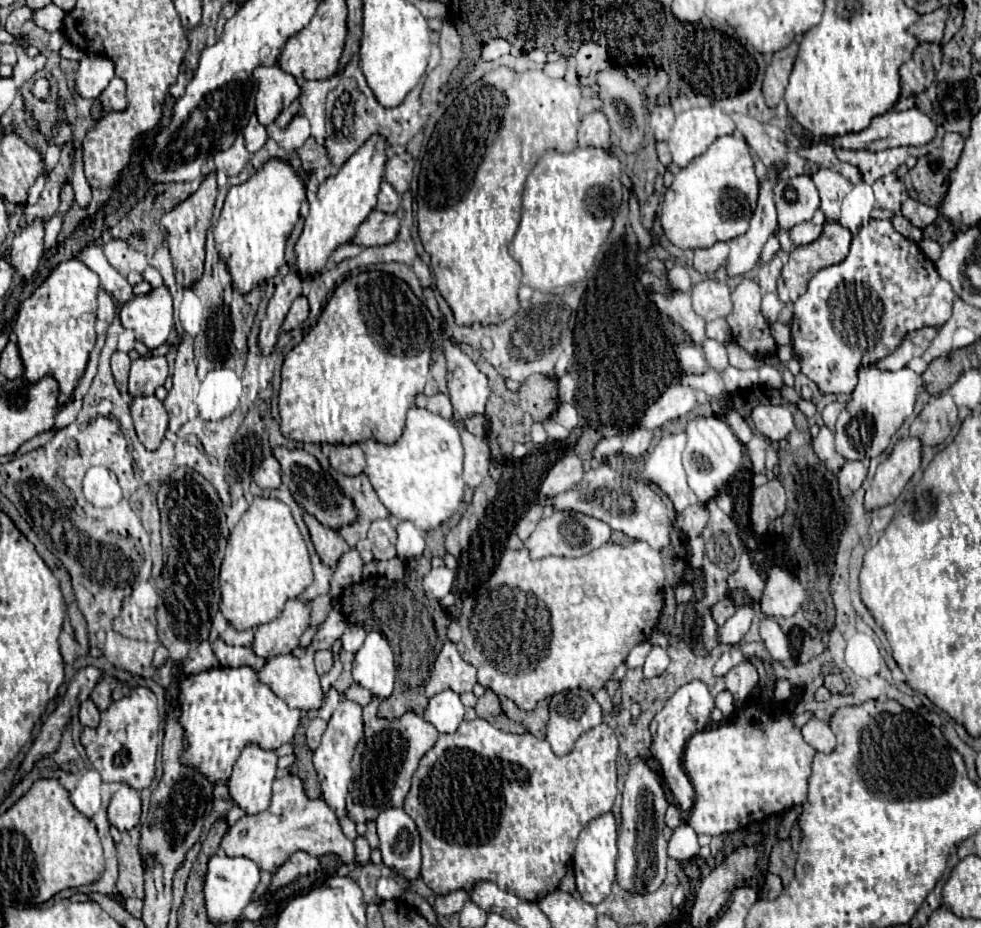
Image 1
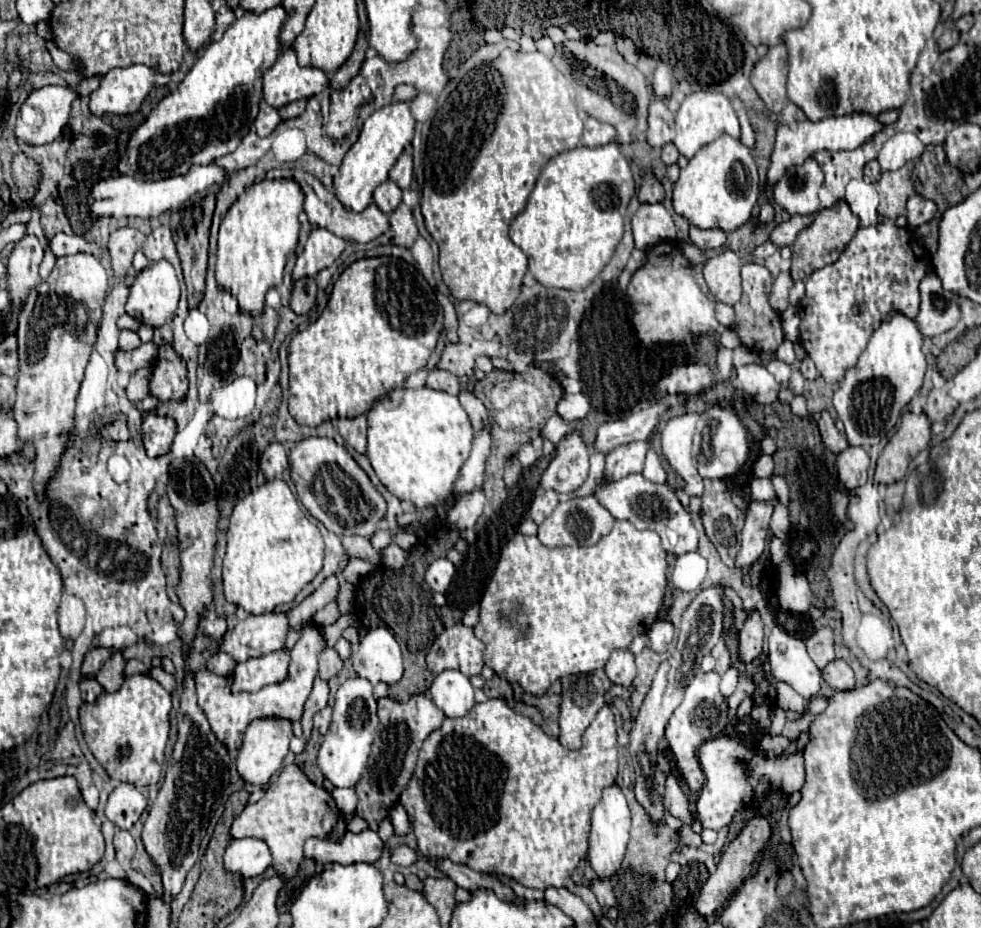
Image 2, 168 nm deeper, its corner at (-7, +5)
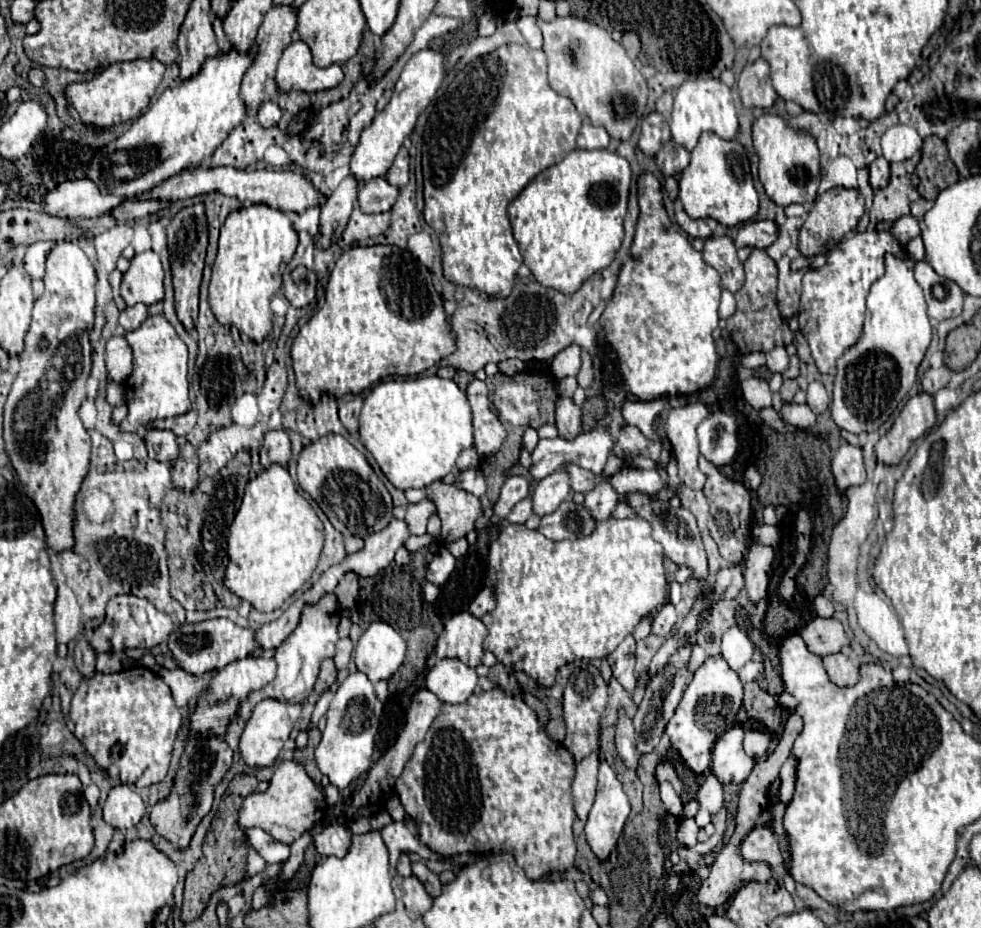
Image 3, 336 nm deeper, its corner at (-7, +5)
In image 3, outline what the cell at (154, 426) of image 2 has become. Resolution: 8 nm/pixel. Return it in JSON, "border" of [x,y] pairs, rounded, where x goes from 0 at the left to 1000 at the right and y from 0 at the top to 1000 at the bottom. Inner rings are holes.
{"border":[[[151,462],[149,464],[149,484],[151,484],[153,495],[173,499],[181,490],[179,469],[169,462]]]}

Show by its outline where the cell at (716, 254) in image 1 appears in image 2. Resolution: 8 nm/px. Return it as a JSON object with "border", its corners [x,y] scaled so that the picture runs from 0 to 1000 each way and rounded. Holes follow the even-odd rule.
{"border":[[[703,245],[703,260],[714,268],[734,268],[740,262],[740,251],[734,247],[712,247]]]}

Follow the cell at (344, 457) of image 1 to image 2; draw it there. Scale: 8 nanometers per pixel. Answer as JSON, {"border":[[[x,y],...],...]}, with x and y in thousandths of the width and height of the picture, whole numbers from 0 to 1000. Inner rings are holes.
{"border":[[[372,446],[361,452],[347,450],[343,459],[351,475],[355,475],[355,480],[359,480],[367,488],[373,488],[374,450]]]}

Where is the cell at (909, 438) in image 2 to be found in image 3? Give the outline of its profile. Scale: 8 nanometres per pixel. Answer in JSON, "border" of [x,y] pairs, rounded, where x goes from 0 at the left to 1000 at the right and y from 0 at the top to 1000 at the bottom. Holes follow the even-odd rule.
{"border":[[[936,423],[926,430],[917,447],[913,449],[909,462],[893,477],[893,495],[901,501],[917,501],[926,488],[930,475],[944,469],[954,456],[952,430],[944,423]]]}

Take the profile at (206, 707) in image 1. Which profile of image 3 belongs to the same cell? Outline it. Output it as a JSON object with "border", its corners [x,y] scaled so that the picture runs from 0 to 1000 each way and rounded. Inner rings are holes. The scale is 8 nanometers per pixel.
{"border":[[[330,641],[330,645],[326,645],[326,650],[322,650],[318,654],[310,654],[310,667],[306,667],[306,673],[281,699],[281,706],[285,706],[285,723],[283,723],[281,732],[263,745],[257,745],[253,749],[253,753],[243,760],[243,773],[253,777],[259,760],[273,751],[281,753],[281,755],[292,755],[292,758],[310,758],[320,742],[328,710],[340,708],[340,695],[345,691],[345,682],[343,682],[345,669],[347,669],[347,654],[345,654],[345,648],[340,641]]]}

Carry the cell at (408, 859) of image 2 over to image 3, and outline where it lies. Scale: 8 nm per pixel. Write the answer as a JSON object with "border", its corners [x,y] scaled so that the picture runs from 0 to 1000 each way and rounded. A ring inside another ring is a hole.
{"border":[[[336,889],[330,895],[320,898],[318,908],[328,923],[351,923],[359,911],[359,898],[349,889]]]}

